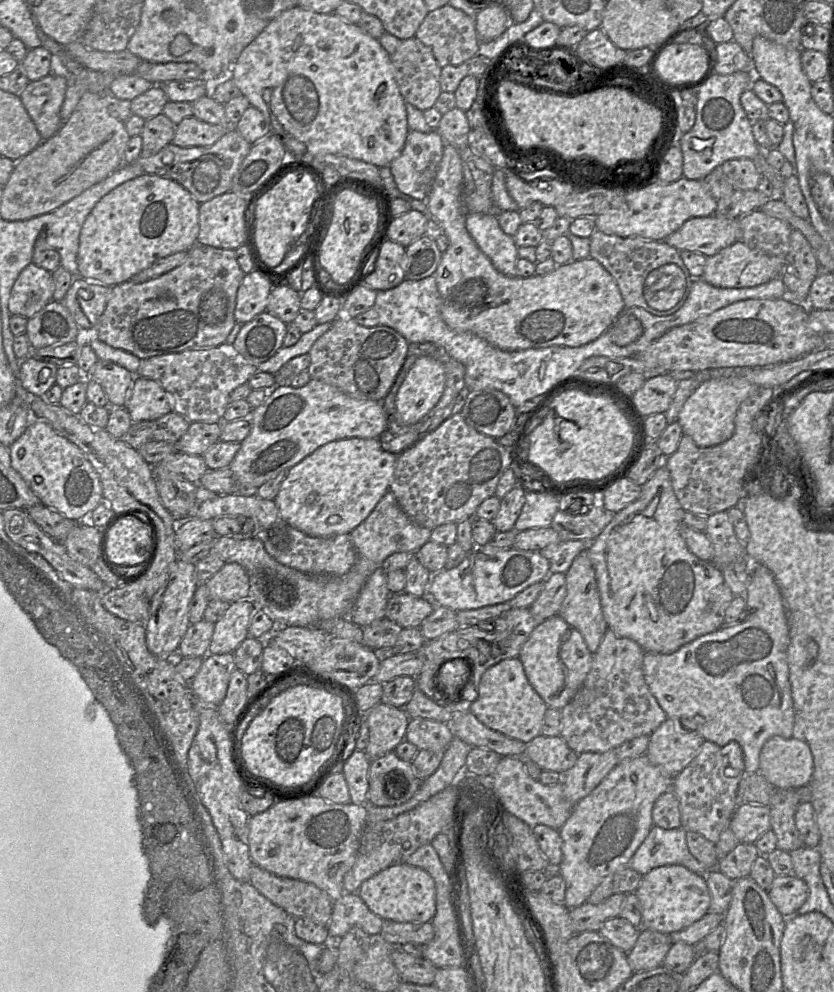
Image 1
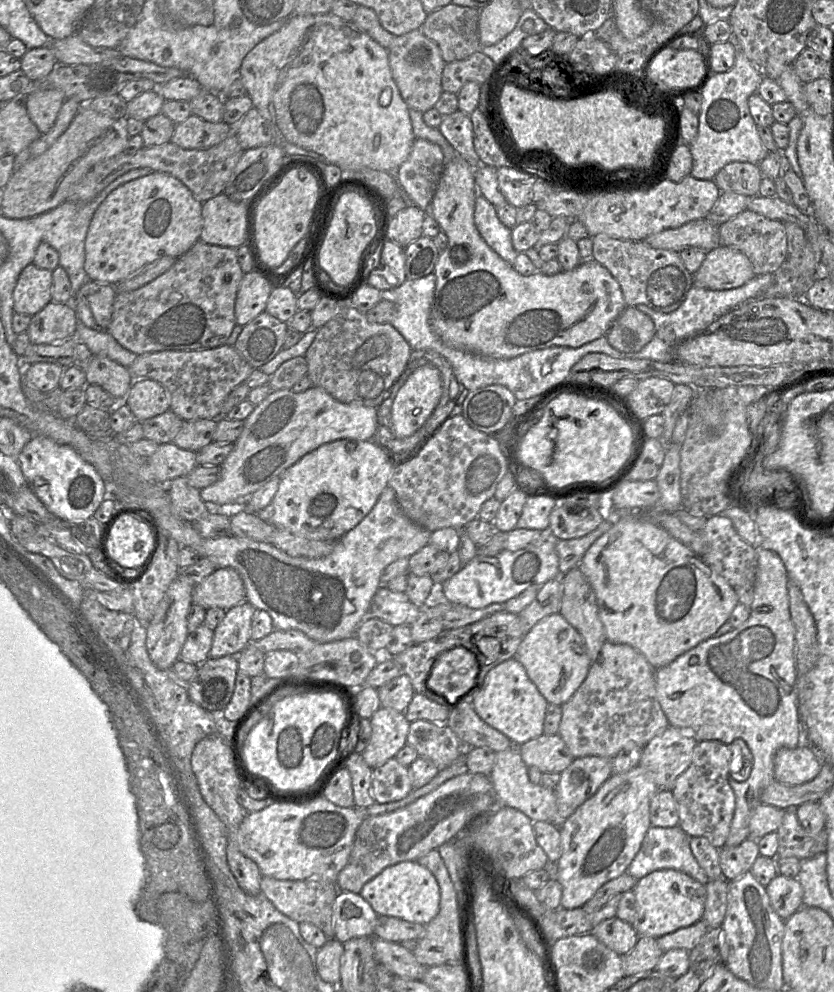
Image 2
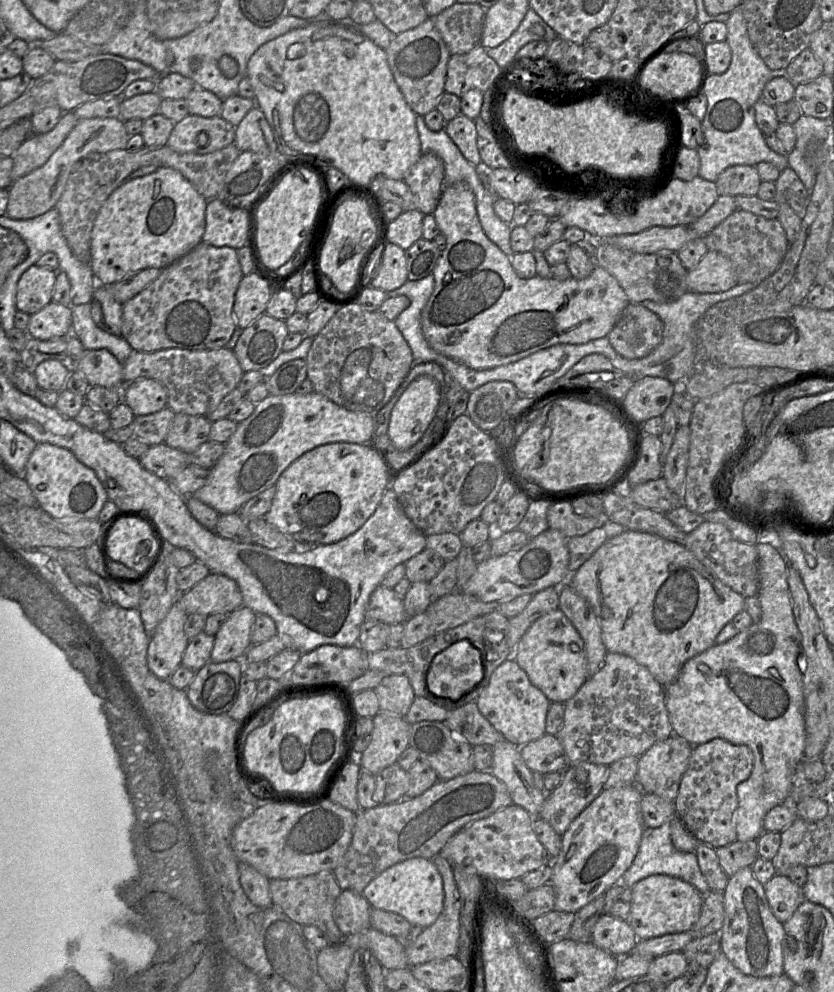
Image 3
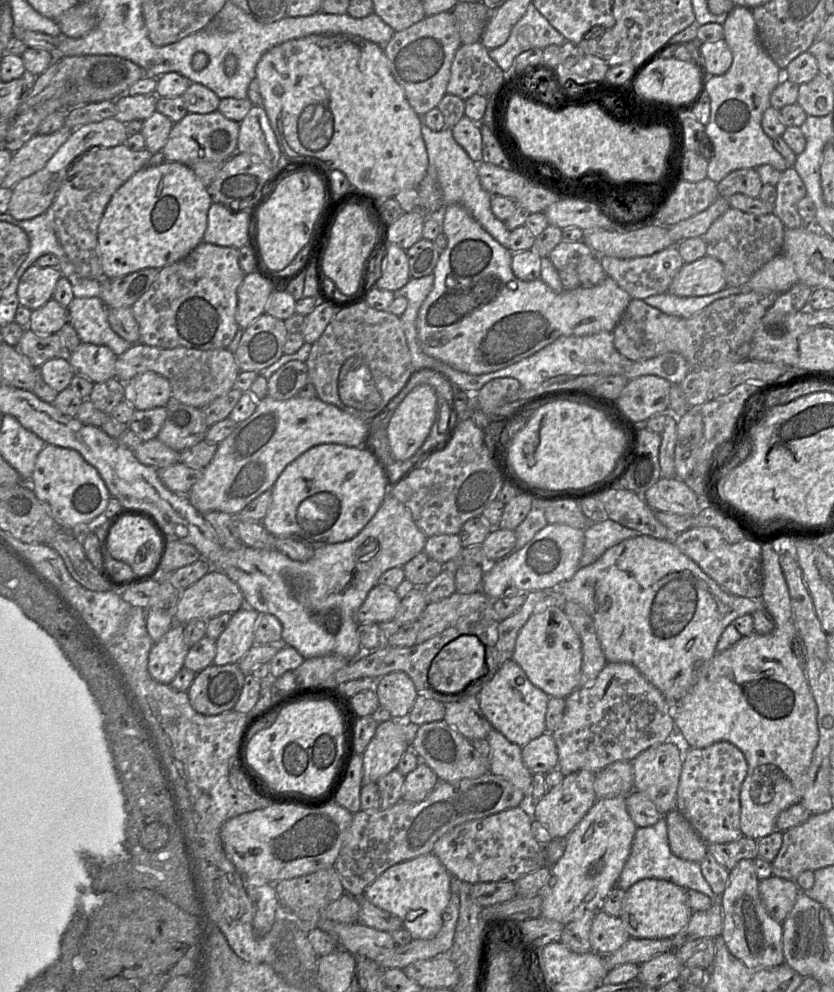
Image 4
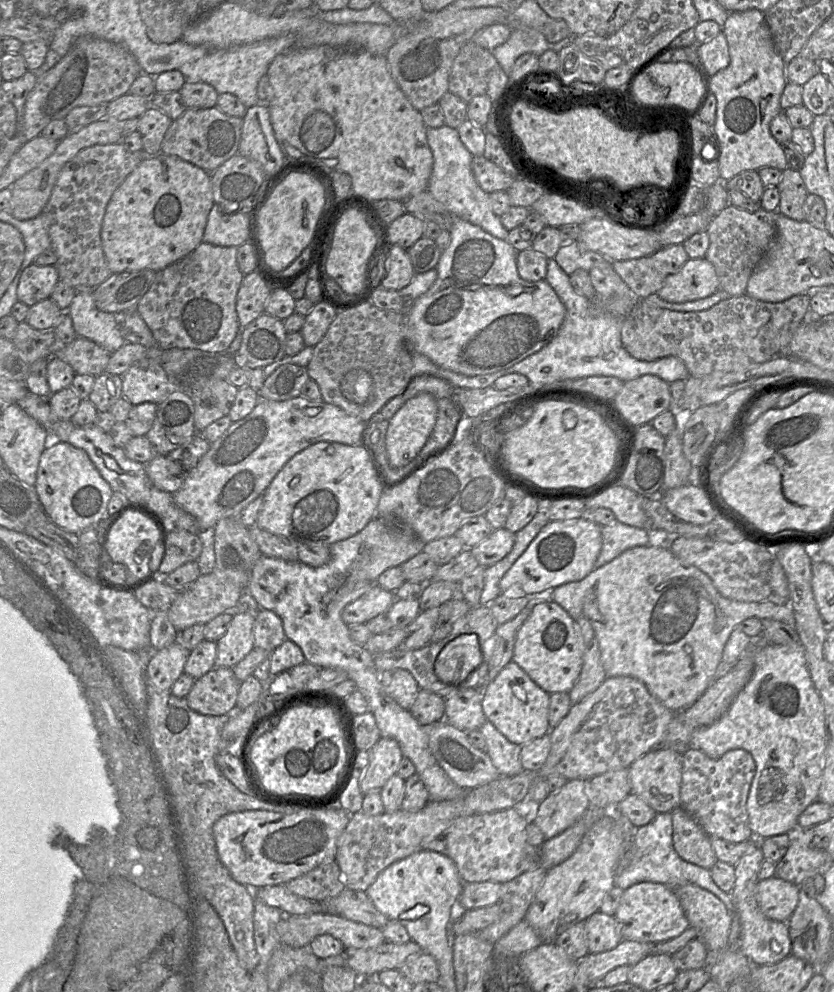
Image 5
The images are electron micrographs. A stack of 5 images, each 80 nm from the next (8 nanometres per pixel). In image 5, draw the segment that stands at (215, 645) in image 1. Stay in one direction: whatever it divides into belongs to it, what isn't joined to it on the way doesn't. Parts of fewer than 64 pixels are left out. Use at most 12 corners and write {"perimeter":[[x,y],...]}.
{"perimeter":[[235,611],[217,640],[215,667],[255,647],[255,611]]}

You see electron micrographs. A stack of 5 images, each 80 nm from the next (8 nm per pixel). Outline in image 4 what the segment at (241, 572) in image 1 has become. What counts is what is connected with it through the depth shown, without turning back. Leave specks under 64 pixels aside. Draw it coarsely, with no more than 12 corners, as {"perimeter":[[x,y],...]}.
{"perimeter":[[211,569],[180,592],[175,622],[208,621],[245,606]]}

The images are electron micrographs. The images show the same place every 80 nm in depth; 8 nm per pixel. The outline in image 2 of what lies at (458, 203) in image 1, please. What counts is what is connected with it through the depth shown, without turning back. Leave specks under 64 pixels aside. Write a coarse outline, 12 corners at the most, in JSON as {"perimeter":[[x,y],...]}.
{"perimeter":[[475,168],[427,211],[448,238],[433,332],[510,359],[606,336],[626,307],[596,260],[519,274],[474,222]]}

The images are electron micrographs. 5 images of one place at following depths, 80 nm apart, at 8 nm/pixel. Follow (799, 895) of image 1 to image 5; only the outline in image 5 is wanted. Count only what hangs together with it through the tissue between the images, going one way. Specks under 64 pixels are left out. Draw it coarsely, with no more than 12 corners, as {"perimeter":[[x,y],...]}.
{"perimeter":[[773,876],[758,881],[756,900],[769,919],[786,922],[799,886]]}

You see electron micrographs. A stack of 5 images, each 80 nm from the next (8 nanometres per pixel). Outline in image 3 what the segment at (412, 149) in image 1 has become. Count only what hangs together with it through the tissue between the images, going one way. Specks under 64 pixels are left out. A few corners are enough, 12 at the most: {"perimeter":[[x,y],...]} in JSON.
{"perimeter":[[423,153],[404,178],[416,208],[433,214],[445,187],[445,168]]}

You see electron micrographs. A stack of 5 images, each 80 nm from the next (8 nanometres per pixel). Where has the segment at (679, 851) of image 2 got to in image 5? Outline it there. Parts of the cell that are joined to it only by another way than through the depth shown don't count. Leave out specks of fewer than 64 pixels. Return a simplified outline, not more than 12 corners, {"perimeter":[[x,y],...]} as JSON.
{"perimeter":[[671,812],[639,826],[615,886],[694,884],[733,912],[708,869],[677,854]]}

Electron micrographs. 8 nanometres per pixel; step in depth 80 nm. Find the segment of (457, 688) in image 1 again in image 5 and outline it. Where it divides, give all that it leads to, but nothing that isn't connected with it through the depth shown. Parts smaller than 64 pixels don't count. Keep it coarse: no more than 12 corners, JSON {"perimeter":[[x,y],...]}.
{"perimeter":[[461,634],[434,662],[443,683],[459,685],[483,662],[478,636]]}

